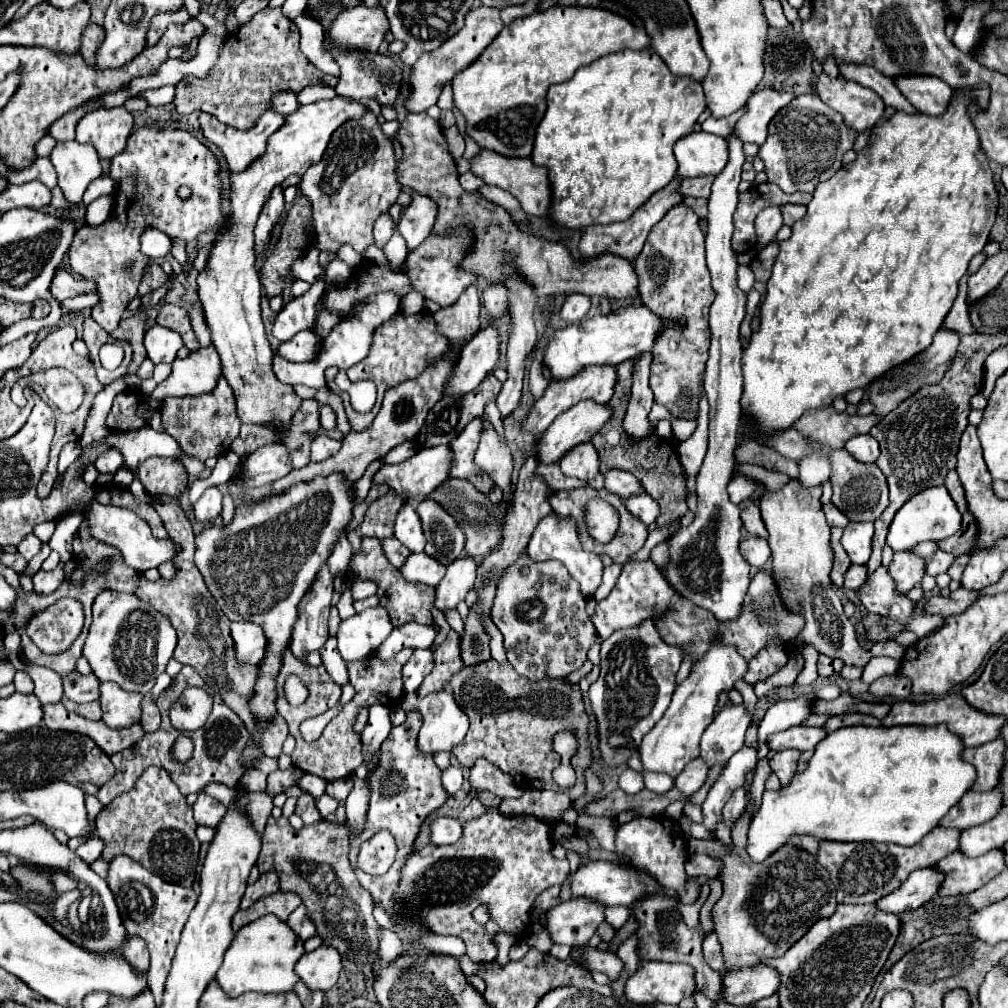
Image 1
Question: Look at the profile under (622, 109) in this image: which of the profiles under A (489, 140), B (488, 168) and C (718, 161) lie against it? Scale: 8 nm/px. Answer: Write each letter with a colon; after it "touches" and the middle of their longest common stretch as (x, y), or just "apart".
A: touches (588, 64)
B: touches (549, 182)
C: touches (674, 154)

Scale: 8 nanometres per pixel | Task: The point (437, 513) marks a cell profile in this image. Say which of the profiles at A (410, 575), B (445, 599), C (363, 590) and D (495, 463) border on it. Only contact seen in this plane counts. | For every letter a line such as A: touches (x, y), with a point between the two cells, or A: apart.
A: touches (434, 559)
B: touches (454, 560)
C: apart
D: apart

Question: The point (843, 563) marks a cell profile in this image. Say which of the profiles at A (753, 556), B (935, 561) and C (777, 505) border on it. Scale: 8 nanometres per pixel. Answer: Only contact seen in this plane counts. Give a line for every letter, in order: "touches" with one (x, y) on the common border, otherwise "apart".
A: apart
B: apart
C: touches (832, 562)

